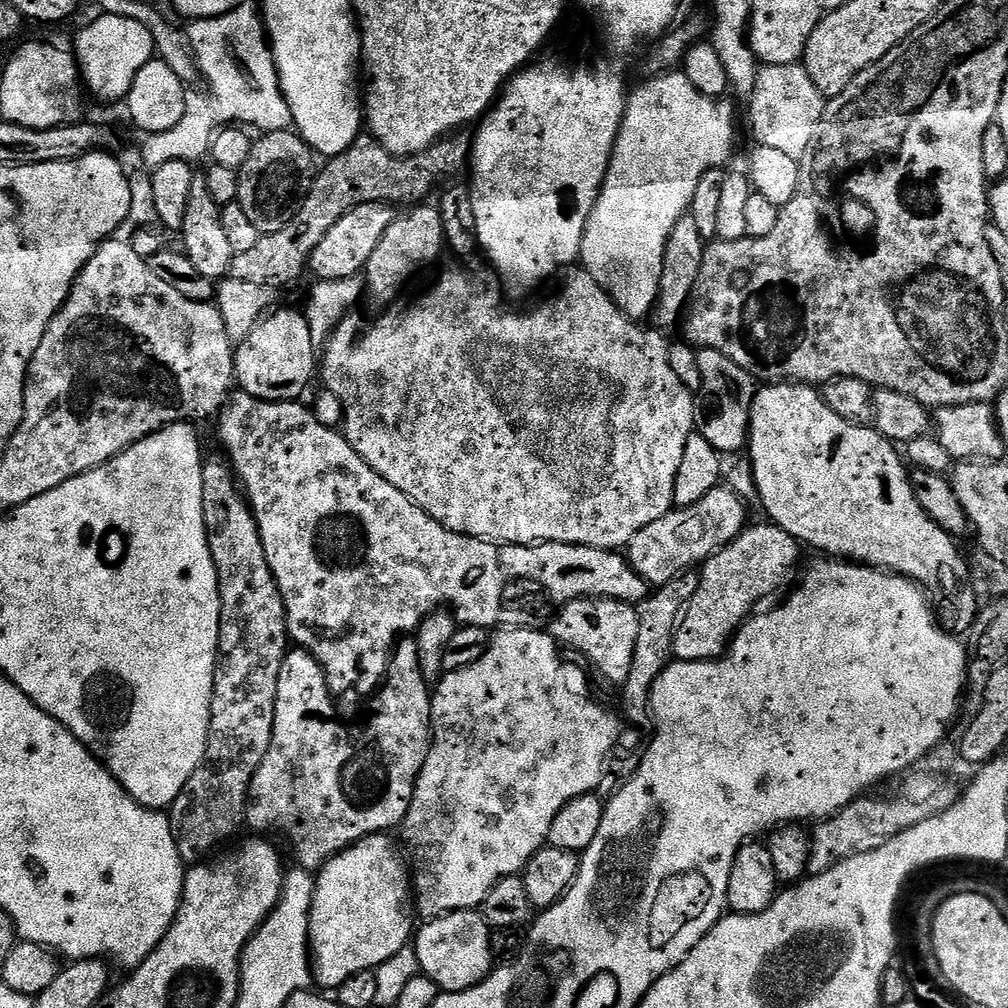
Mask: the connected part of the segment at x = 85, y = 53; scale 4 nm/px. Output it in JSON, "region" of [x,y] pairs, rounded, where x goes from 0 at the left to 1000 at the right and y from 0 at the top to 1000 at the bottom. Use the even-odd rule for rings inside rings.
{"region":[[[106,14],[96,15],[96,20],[91,20],[75,36],[75,48],[73,55],[79,68],[79,77],[84,88],[87,87],[99,99],[122,100],[131,85],[132,77],[145,62],[153,59],[155,44],[151,41],[149,30],[141,26],[136,20],[121,18],[120,16],[109,16]]]}

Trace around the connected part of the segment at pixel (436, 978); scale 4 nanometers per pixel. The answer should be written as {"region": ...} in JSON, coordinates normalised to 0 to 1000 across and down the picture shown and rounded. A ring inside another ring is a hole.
{"region":[[[472,903],[446,905],[443,909],[426,912],[418,921],[416,918],[411,929],[411,939],[416,963],[438,985],[461,984],[474,978],[490,959],[486,922]]]}

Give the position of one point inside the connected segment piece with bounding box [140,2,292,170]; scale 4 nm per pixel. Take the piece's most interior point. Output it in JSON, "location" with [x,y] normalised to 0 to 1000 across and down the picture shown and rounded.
{"location":[230,53]}

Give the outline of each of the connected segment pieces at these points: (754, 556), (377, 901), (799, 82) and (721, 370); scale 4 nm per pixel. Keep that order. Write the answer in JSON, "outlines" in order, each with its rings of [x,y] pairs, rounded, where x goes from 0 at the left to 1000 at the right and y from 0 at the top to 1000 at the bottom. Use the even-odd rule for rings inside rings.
{"outlines":[[[[757,519],[739,523],[732,534],[698,557],[688,589],[681,596],[667,633],[671,655],[709,655],[717,651],[724,632],[743,614],[745,603],[760,594],[793,558],[796,544],[791,536],[771,520]]],[[[385,827],[364,829],[362,833],[357,833],[353,837],[348,837],[342,845],[337,845],[334,849],[330,849],[328,853],[324,853],[321,860],[316,862],[315,868],[313,870],[313,882],[310,888],[310,906],[306,912],[308,959],[310,961],[311,973],[313,973],[314,977],[317,975],[319,979],[326,980],[326,982],[337,980],[339,974],[343,974],[351,966],[370,963],[376,960],[377,956],[383,954],[395,943],[406,939],[407,930],[411,925],[411,917],[409,921],[409,913],[405,910],[405,901],[407,905],[407,865],[403,860],[402,854],[399,852],[398,846],[396,844],[393,846],[392,843],[388,841],[389,831],[390,830]]],[[[797,63],[758,63],[751,70],[746,98],[746,135],[753,146],[774,149],[776,153],[792,157],[800,149],[800,141],[817,112],[818,100],[804,81]]],[[[703,345],[693,346],[693,348],[689,350],[688,356],[692,374],[692,380],[688,385],[689,401],[688,403],[688,423],[689,432],[700,435],[700,438],[704,438],[704,442],[712,450],[730,448],[733,444],[735,447],[740,440],[742,406],[748,392],[748,378],[746,374],[743,373],[742,370],[737,369],[728,359],[724,359],[720,356],[715,349],[709,349]]]]}

